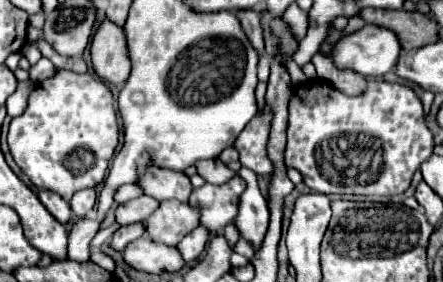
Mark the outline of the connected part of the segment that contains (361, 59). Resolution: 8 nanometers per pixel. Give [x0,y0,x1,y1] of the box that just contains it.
[333,24,401,76]

